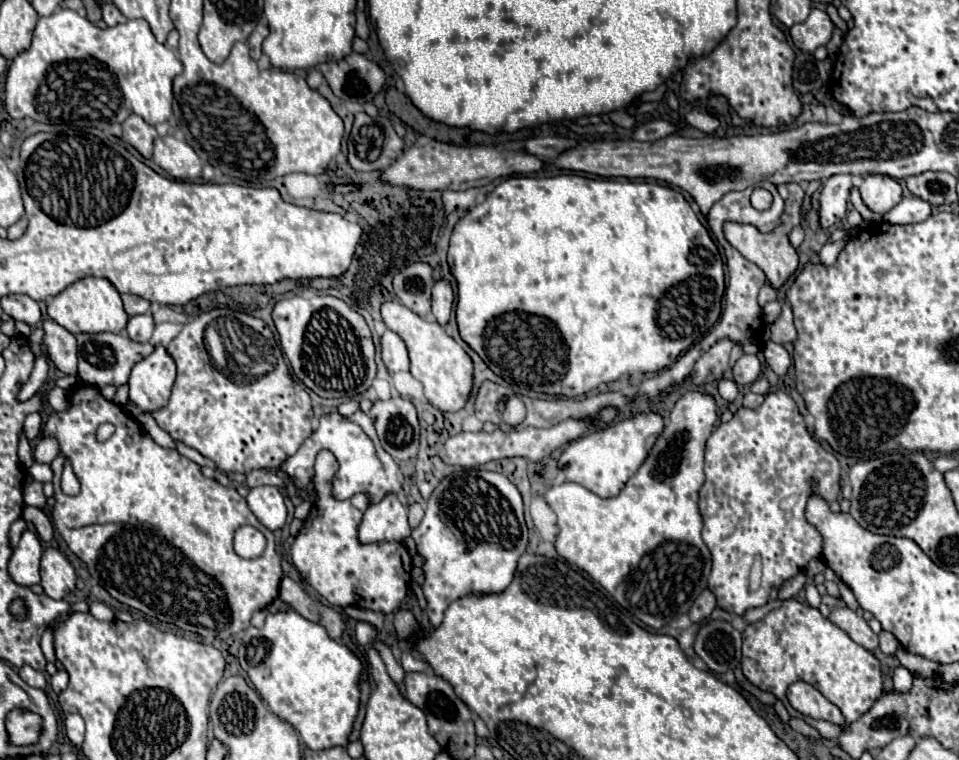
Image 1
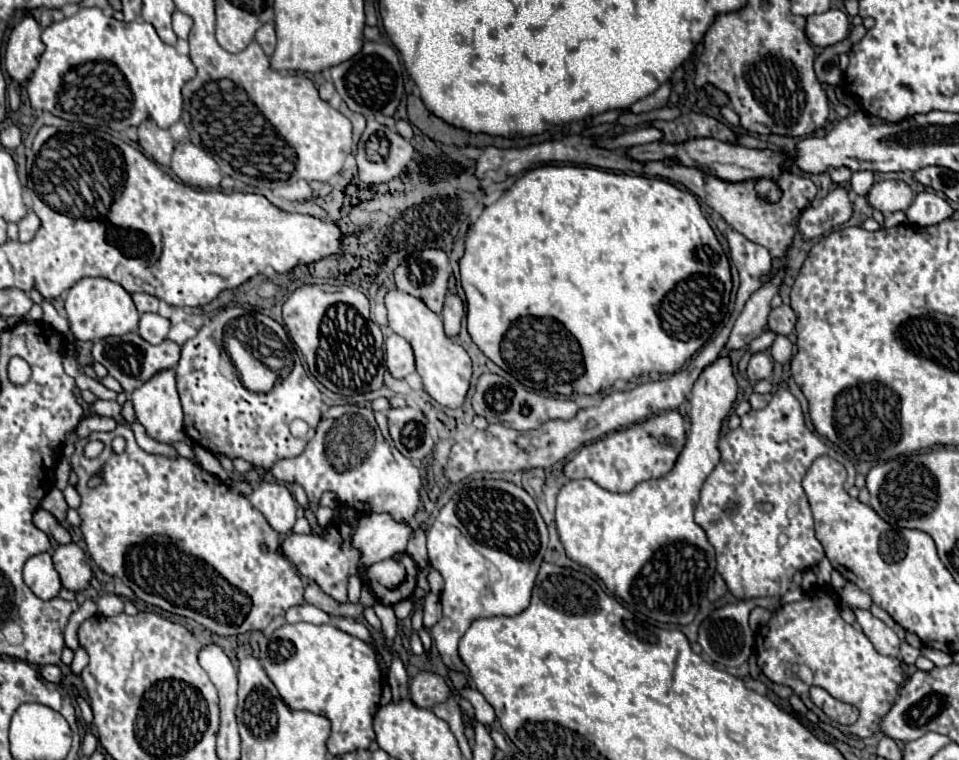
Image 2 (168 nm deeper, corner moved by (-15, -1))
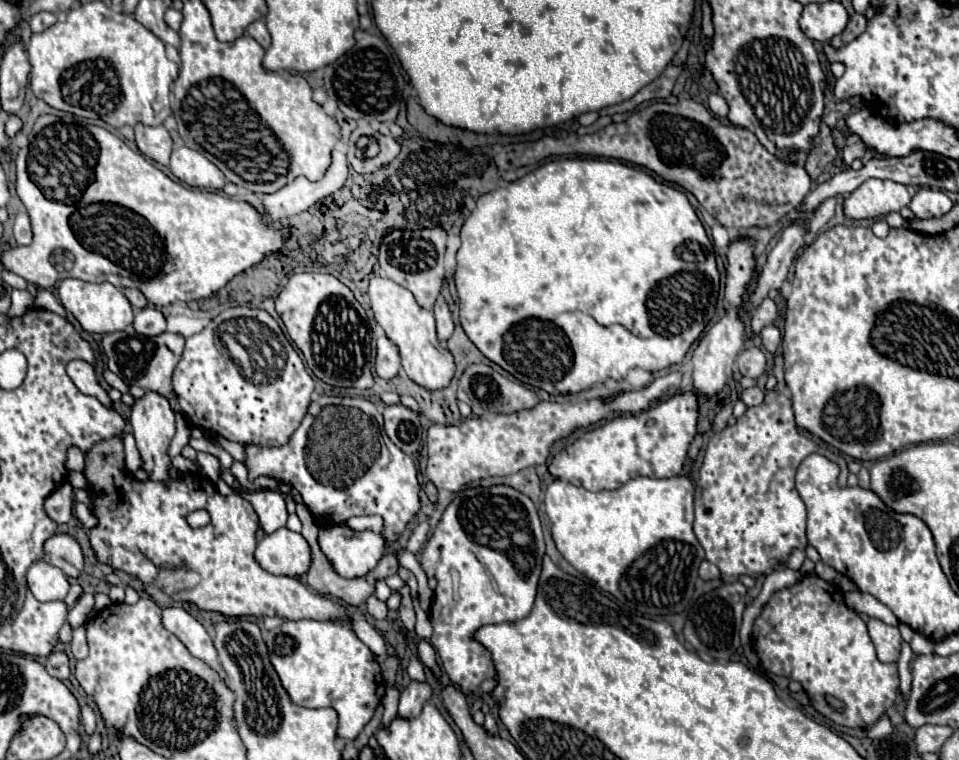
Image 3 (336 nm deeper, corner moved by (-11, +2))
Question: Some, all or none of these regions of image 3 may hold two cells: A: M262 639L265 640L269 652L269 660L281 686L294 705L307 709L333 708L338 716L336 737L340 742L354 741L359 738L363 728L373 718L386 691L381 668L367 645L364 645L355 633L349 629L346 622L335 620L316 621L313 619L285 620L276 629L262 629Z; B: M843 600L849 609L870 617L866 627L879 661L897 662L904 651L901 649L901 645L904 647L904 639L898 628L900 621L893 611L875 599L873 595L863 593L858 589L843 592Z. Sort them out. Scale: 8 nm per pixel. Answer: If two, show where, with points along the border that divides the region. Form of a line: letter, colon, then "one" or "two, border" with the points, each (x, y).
A: one
B: two, border (870, 618), (872, 616), (876, 617), (886, 624), (897, 626)

